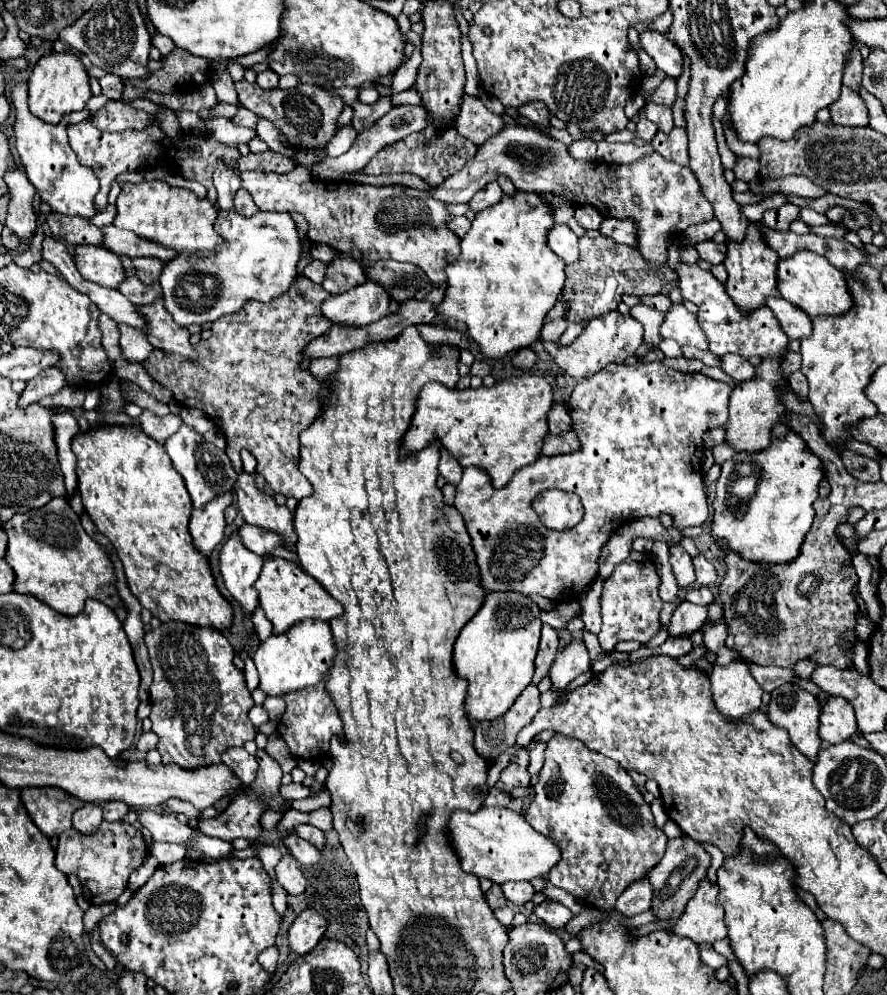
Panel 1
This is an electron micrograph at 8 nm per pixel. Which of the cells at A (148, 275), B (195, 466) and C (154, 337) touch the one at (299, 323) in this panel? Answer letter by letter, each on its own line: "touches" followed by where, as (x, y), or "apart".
A: apart
B: touches (230, 460)
C: touches (178, 354)

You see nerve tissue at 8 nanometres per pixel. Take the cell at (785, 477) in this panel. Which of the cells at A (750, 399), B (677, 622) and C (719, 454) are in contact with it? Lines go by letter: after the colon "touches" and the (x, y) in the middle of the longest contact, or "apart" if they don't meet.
A: touches (752, 452)
B: apart
C: touches (728, 459)

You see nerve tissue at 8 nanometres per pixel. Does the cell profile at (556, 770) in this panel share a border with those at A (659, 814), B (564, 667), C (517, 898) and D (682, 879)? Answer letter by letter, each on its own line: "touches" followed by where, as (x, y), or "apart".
A: touches (653, 819)
B: apart
C: apart
D: touches (660, 858)

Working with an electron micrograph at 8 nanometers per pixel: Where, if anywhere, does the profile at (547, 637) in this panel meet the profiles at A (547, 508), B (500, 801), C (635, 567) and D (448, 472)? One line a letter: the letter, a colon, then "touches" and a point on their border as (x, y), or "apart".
A: apart
B: apart
C: apart
D: apart

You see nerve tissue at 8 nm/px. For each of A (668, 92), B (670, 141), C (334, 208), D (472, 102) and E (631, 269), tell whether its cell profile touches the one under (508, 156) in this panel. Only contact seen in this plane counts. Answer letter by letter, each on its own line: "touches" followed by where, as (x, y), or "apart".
A: apart
B: touches (670, 160)
C: touches (438, 199)
D: touches (492, 136)
E: touches (642, 256)

